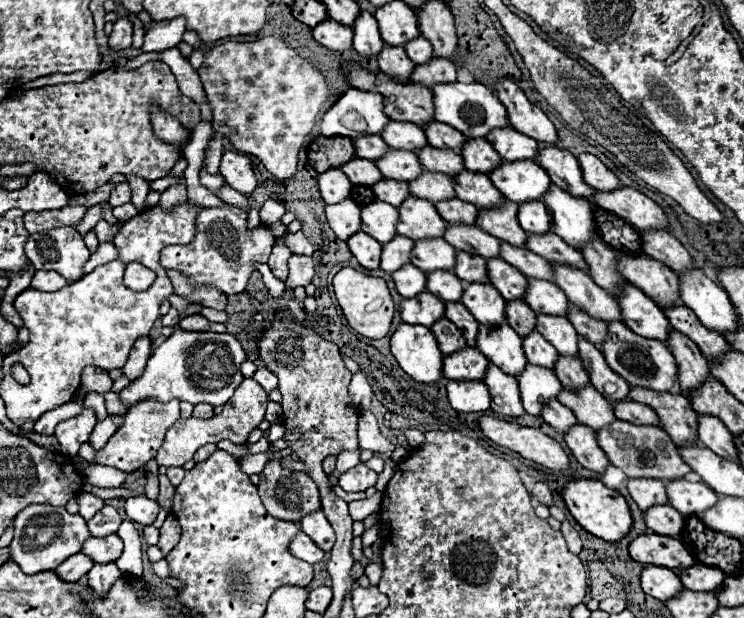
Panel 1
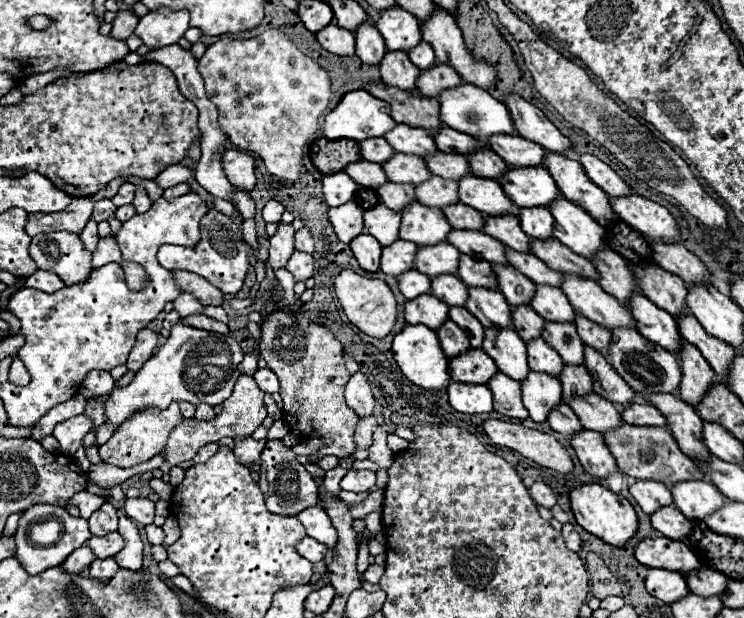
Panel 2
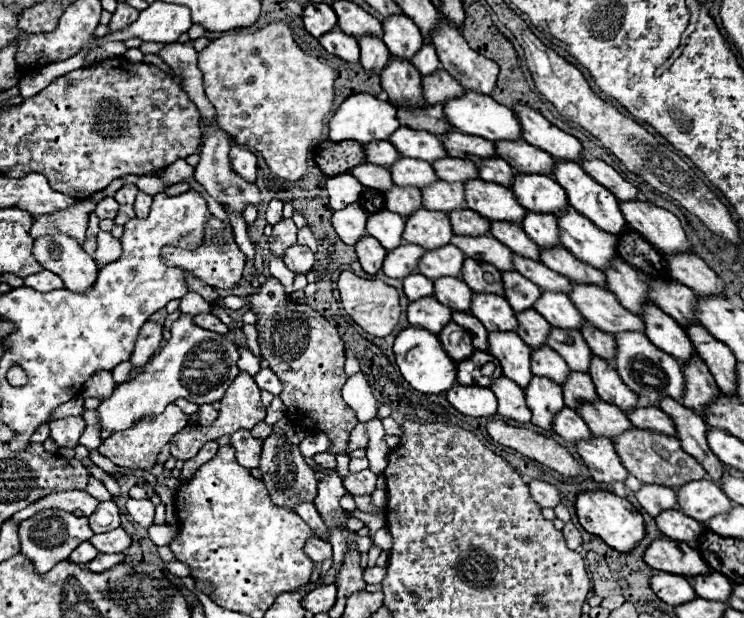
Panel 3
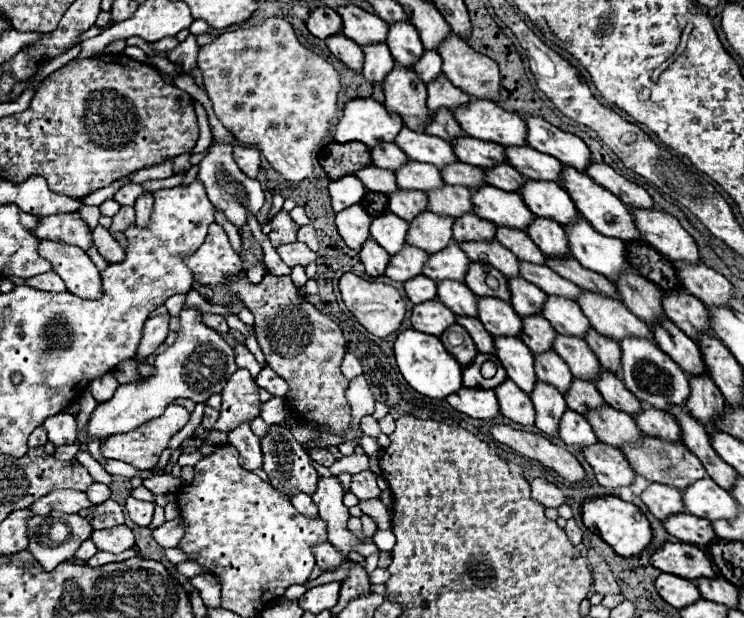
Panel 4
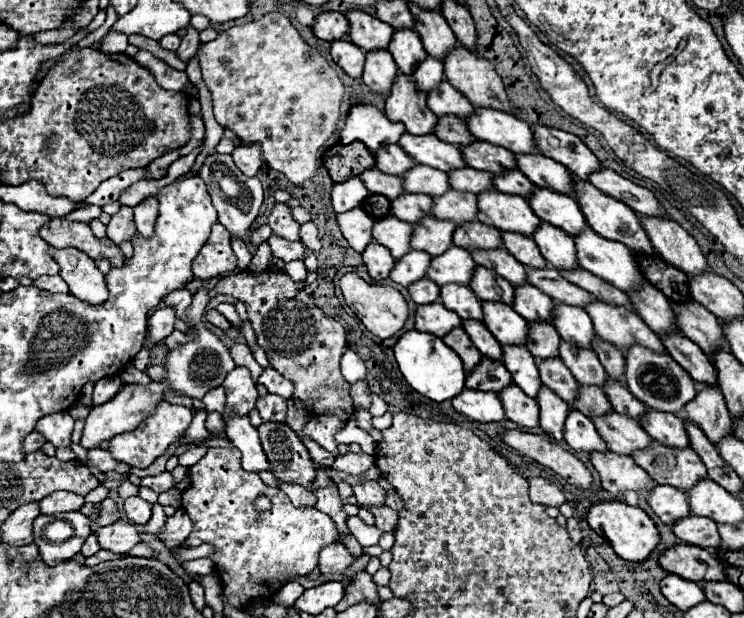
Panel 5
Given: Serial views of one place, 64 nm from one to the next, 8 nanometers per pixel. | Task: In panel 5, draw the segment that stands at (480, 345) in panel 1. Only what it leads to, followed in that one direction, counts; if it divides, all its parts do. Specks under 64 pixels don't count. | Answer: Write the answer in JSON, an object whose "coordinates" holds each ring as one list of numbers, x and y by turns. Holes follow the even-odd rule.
{"coordinates":[[502,346,502,364,512,374,512,382,520,386,530,398,534,398,540,390,540,376,536,374,536,362,532,354,528,354,526,346]]}

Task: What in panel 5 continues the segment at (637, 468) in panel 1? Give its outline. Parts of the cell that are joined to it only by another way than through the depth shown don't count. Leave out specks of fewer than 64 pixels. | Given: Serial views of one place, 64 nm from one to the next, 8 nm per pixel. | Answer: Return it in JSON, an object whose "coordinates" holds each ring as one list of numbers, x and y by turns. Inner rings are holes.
{"coordinates":[[652,442,646,450,632,452,632,458,654,482,680,490,690,490,696,482,708,476,700,456,690,448,676,450,660,442]]}

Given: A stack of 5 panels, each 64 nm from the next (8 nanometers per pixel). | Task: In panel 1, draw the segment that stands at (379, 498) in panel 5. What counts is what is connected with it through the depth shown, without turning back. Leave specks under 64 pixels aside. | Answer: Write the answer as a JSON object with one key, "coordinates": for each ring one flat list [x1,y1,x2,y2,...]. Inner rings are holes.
{"coordinates":[[360,462,358,466,354,466,352,470,344,472,340,476,340,486,346,492,366,492,368,488,372,488,376,484,378,474,374,470,370,470,364,462]]}

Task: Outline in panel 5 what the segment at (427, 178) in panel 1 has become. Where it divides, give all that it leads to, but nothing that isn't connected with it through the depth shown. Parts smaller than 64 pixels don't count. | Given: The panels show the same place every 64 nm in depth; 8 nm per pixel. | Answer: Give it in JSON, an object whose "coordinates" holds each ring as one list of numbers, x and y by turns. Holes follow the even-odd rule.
{"coordinates":[[450,188,446,194,434,196,432,200,432,214,440,220,452,220,456,224,476,220,476,194,472,192,460,192]]}

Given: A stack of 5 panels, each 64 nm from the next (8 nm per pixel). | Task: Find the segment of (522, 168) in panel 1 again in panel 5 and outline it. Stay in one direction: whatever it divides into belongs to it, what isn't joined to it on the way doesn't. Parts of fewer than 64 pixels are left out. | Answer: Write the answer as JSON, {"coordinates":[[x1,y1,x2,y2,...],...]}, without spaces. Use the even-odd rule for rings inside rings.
{"coordinates":[[536,186,528,202,540,220,554,224,568,234,578,234,586,226,586,220,576,200,570,198,568,194,560,194,552,188]]}

